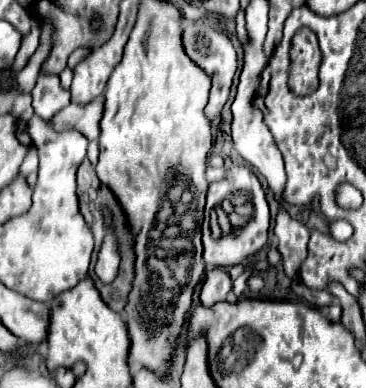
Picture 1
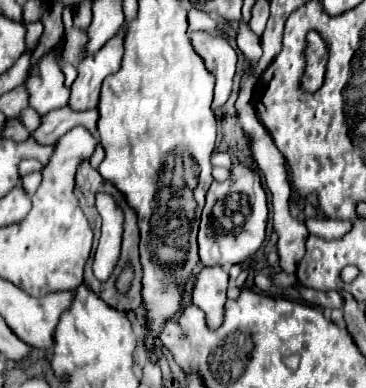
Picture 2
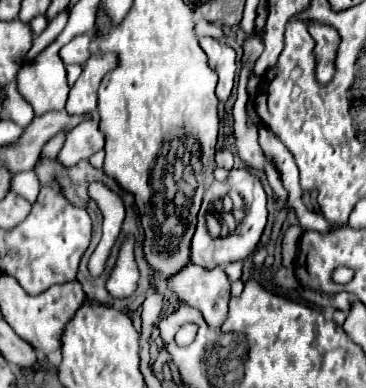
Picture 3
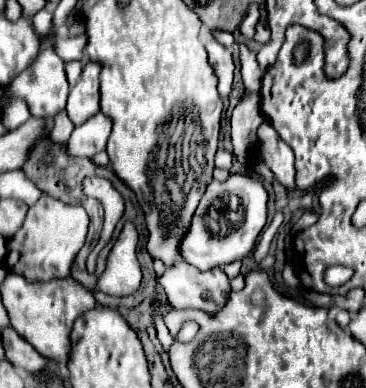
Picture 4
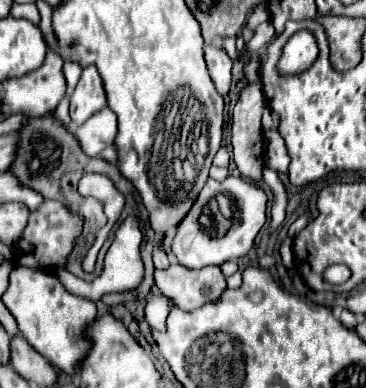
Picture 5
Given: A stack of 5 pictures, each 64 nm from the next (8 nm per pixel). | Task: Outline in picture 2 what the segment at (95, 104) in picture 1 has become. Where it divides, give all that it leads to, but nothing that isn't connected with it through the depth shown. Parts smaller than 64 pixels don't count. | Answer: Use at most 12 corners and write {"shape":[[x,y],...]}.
{"shape":[[60,108],[42,116],[32,138],[52,144],[74,126],[96,132],[96,108]]}

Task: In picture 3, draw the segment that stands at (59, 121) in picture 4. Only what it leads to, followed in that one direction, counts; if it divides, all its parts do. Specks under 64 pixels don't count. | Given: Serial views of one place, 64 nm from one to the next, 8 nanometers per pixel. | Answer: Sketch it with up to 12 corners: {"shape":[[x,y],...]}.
{"shape":[[58,132],[42,150],[42,156],[56,156],[68,132]]}

